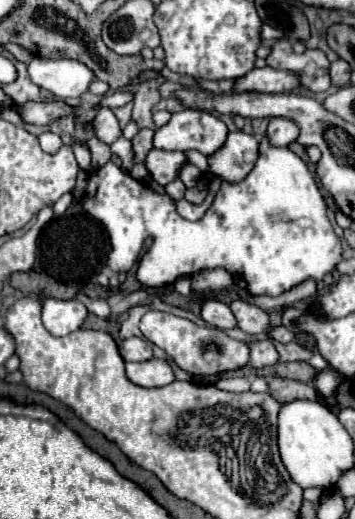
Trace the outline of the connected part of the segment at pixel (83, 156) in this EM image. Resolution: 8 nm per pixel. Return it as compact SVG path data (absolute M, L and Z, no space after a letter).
M76 141L76 143L72 143L72 149L74 149L74 155L76 155L76 161L78 161L78 165L82 167L82 169L86 169L86 171L90 171L90 151L80 143L80 141Z

